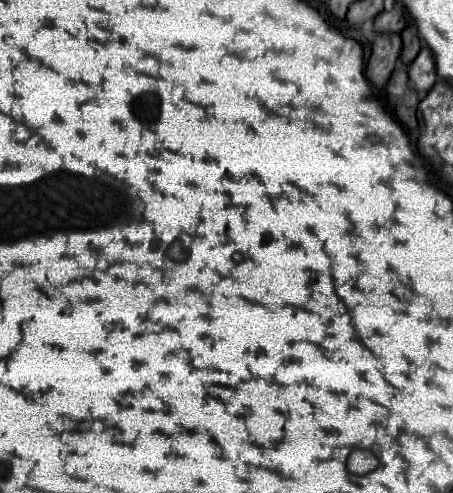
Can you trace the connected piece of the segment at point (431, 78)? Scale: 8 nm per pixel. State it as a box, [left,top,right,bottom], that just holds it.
[410,46,436,96]

